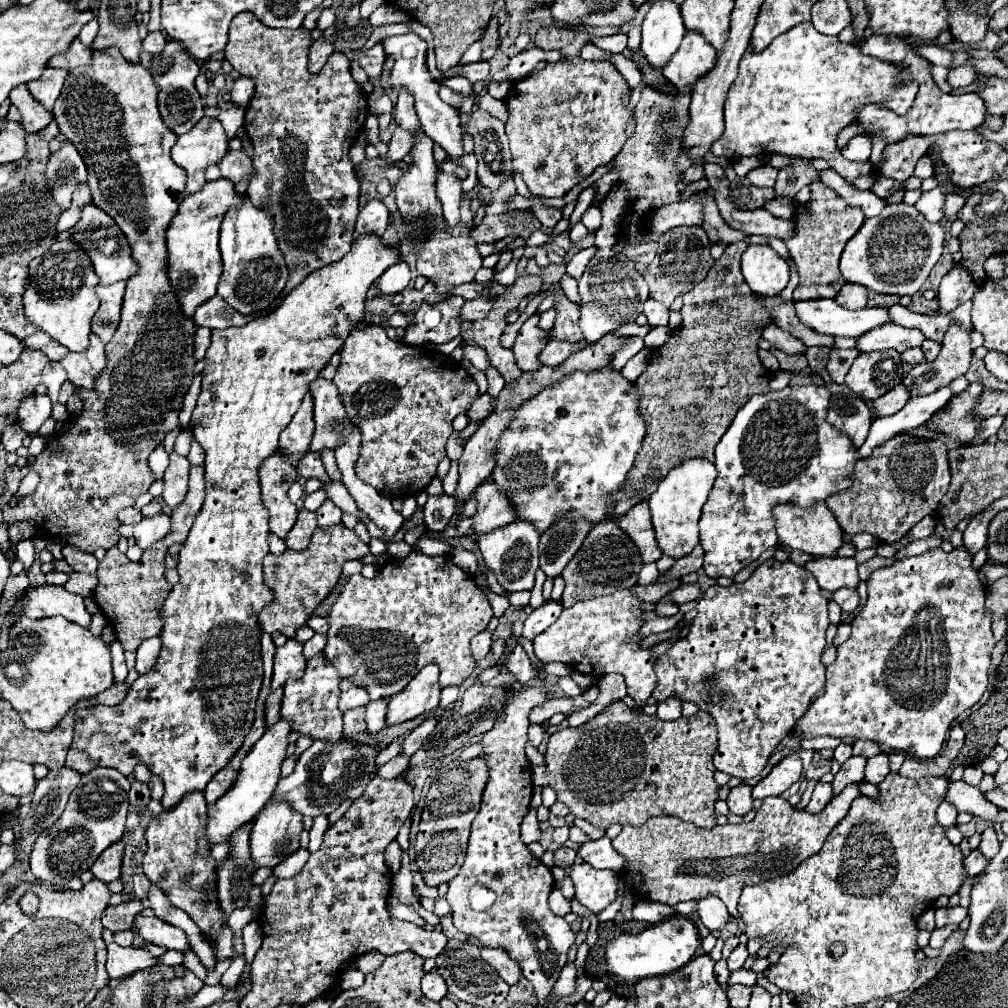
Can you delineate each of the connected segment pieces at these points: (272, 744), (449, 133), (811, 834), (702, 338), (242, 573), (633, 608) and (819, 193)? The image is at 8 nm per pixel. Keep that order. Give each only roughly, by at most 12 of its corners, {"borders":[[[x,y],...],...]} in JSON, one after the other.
{"borders":[[[280,719],[208,807],[210,845],[252,821],[272,797],[292,725]],[[416,33],[386,37],[392,89],[416,97],[424,133],[452,161],[464,157],[454,107],[438,97]],[[858,795],[818,815],[768,797],[710,831],[678,817],[626,825],[612,847],[636,895],[716,895],[744,933],[742,889],[824,845]],[[728,245],[634,381],[646,437],[614,519],[752,395],[768,307]],[[358,237],[212,331],[190,421],[206,501],[120,705],[70,769],[204,791],[252,729],[258,469],[400,251]],[[630,589],[580,601],[534,639],[542,663],[620,673],[646,703],[654,657]],[[814,181],[784,239],[794,299],[832,299],[842,249],[864,213]]]}

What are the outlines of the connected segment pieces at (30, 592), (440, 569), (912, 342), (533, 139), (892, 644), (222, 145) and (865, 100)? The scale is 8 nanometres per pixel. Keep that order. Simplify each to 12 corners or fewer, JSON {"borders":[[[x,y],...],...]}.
{"borders":[[[56,585],[28,587],[12,625],[22,617],[62,615],[82,627],[92,615],[80,595]],[[412,551],[352,575],[326,657],[370,699],[474,671],[474,577]],[[892,323],[858,337],[862,353],[920,347],[920,329]],[[542,27],[566,59],[506,99],[514,173],[564,197],[626,143],[628,83],[580,59],[590,35]],[[966,549],[876,569],[792,735],[940,753],[994,649]],[[204,117],[172,147],[186,195],[228,151],[224,127]],[[800,23],[746,53],[724,101],[726,159],[824,159],[868,105],[914,79]]]}

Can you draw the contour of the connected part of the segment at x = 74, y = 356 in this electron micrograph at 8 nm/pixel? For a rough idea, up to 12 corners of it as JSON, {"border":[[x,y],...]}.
{"border":[[100,337],[60,360],[76,387],[94,389],[106,365]]}

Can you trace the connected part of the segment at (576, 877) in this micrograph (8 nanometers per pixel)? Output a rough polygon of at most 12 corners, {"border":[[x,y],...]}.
{"border":[[572,865],[576,899],[592,913],[616,899],[618,873]]}

